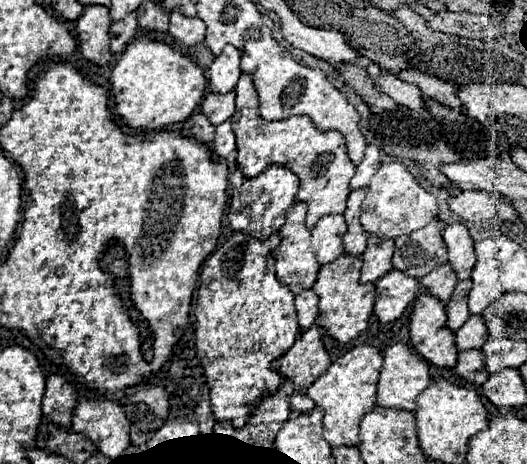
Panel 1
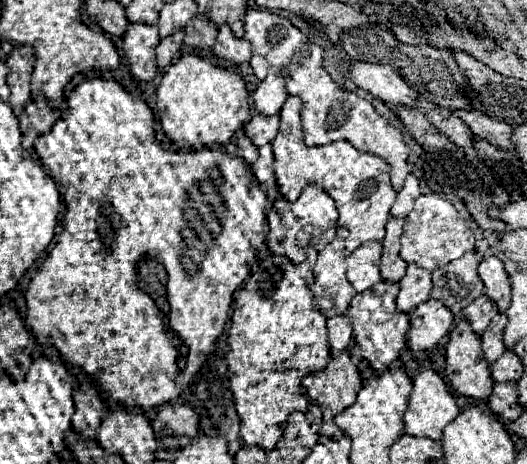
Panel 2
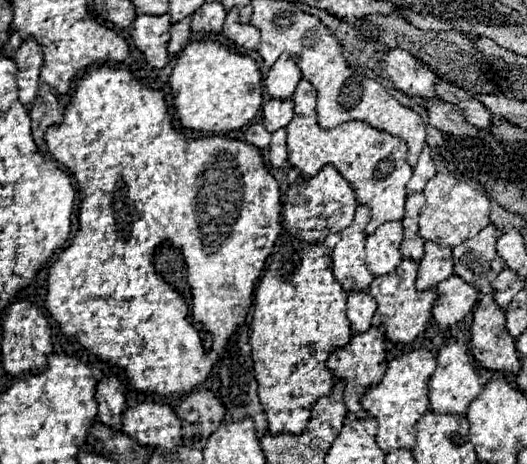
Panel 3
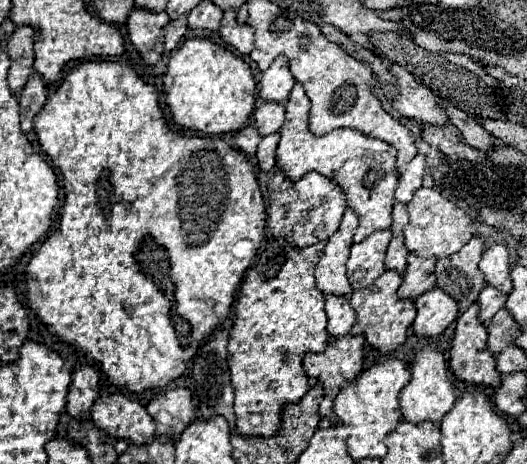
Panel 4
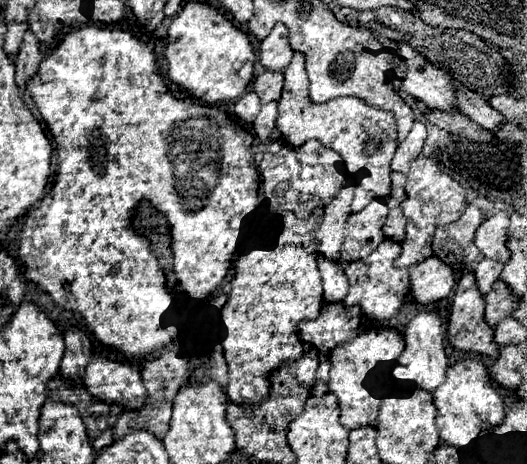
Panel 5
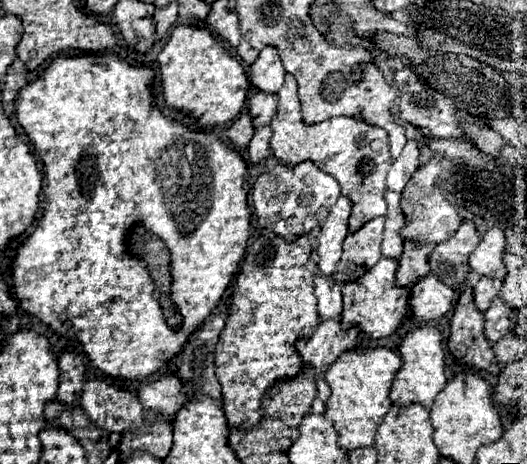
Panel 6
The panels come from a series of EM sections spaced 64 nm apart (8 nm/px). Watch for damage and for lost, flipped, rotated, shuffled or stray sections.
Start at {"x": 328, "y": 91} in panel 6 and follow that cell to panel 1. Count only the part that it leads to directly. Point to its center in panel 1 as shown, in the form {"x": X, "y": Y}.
{"x": 286, "y": 89}

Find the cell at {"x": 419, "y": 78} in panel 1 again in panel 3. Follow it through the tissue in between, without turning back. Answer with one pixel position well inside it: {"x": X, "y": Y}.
{"x": 515, "y": 112}

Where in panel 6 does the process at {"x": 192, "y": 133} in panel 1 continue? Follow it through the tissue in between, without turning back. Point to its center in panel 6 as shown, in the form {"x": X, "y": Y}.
{"x": 241, "y": 134}

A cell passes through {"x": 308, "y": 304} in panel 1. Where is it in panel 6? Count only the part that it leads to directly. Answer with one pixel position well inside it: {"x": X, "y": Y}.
{"x": 329, "y": 292}

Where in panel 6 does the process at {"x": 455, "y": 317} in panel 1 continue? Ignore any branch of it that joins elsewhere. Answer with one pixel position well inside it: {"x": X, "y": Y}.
{"x": 500, "y": 321}

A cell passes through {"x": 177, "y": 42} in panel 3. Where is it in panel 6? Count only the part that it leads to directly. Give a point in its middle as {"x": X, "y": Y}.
{"x": 165, "y": 20}

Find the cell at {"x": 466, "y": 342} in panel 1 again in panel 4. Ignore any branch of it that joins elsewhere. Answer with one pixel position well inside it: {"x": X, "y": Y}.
{"x": 512, "y": 361}

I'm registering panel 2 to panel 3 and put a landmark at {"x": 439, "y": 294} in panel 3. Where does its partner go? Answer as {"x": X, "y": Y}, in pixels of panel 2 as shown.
{"x": 419, "y": 311}

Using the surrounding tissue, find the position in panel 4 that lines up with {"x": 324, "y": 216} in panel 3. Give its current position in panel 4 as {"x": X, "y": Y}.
{"x": 308, "y": 228}

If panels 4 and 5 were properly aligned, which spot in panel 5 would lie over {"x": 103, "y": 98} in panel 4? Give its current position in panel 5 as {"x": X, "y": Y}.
{"x": 99, "y": 70}

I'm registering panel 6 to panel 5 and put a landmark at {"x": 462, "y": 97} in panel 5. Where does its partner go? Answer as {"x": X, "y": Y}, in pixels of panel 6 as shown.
{"x": 452, "y": 120}

